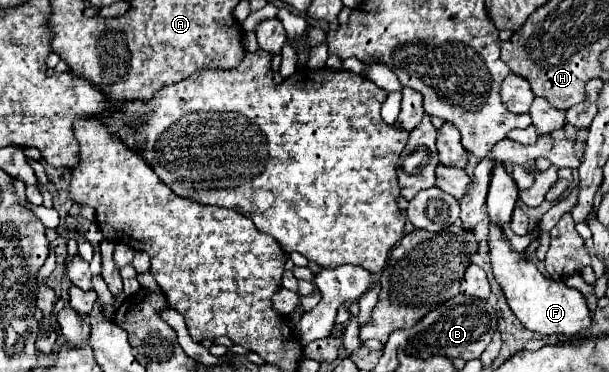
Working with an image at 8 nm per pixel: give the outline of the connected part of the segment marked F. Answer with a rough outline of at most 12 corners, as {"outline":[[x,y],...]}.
{"outline":[[489,222],[489,256],[527,330],[573,336],[591,326],[583,294],[545,278]]}

